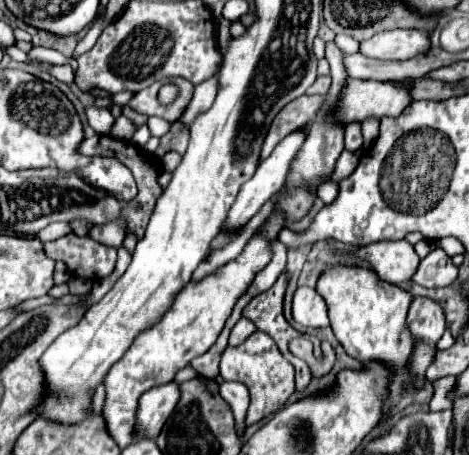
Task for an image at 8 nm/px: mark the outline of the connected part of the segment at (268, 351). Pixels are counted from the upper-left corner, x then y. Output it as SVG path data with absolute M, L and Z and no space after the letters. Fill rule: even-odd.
M254 332L246 342L232 348L228 346L220 360L220 376L224 380L238 380L250 390L250 406L246 414L246 424L260 422L262 418L284 408L288 398L294 394L294 368L278 352L272 338L266 338L266 332Z

